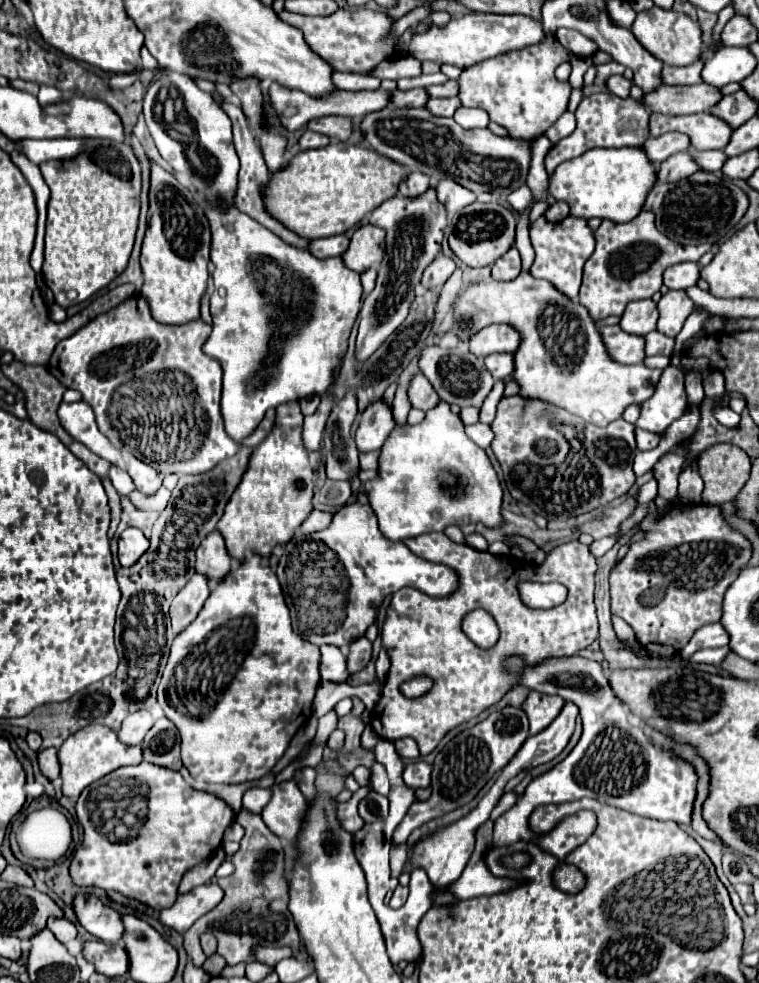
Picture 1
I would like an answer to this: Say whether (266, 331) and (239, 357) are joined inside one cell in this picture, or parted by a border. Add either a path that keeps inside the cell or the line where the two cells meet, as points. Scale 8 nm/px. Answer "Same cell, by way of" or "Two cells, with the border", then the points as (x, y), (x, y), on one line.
Same cell, by way of (250, 344)

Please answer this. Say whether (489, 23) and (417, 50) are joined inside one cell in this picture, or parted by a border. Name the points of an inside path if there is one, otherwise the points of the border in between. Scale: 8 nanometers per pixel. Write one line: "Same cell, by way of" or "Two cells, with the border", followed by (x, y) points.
Same cell, by way of (453, 40)

